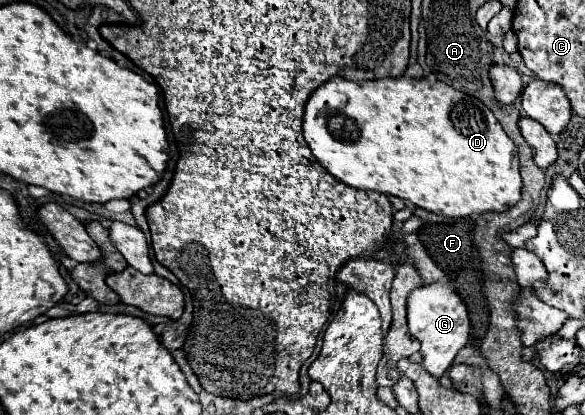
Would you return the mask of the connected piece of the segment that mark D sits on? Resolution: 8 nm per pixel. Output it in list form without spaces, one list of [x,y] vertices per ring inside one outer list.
[[[335,76],[309,96],[303,114],[303,134],[317,162],[339,182],[399,196],[435,214],[463,218],[487,210],[503,212],[521,198],[519,156],[511,138],[481,100],[439,80],[397,76],[353,82]]]

